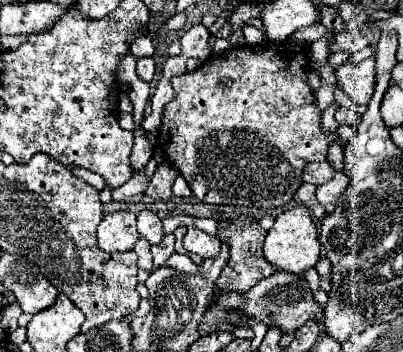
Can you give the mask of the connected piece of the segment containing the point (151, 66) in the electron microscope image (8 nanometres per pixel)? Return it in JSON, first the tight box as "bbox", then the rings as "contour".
{"bbox":[137,57,155,83],"contour":[[[141,57],[141,59],[137,61],[137,75],[139,75],[143,81],[151,83],[151,79],[153,79],[153,75],[155,75],[155,59],[153,59],[153,57]]]}

